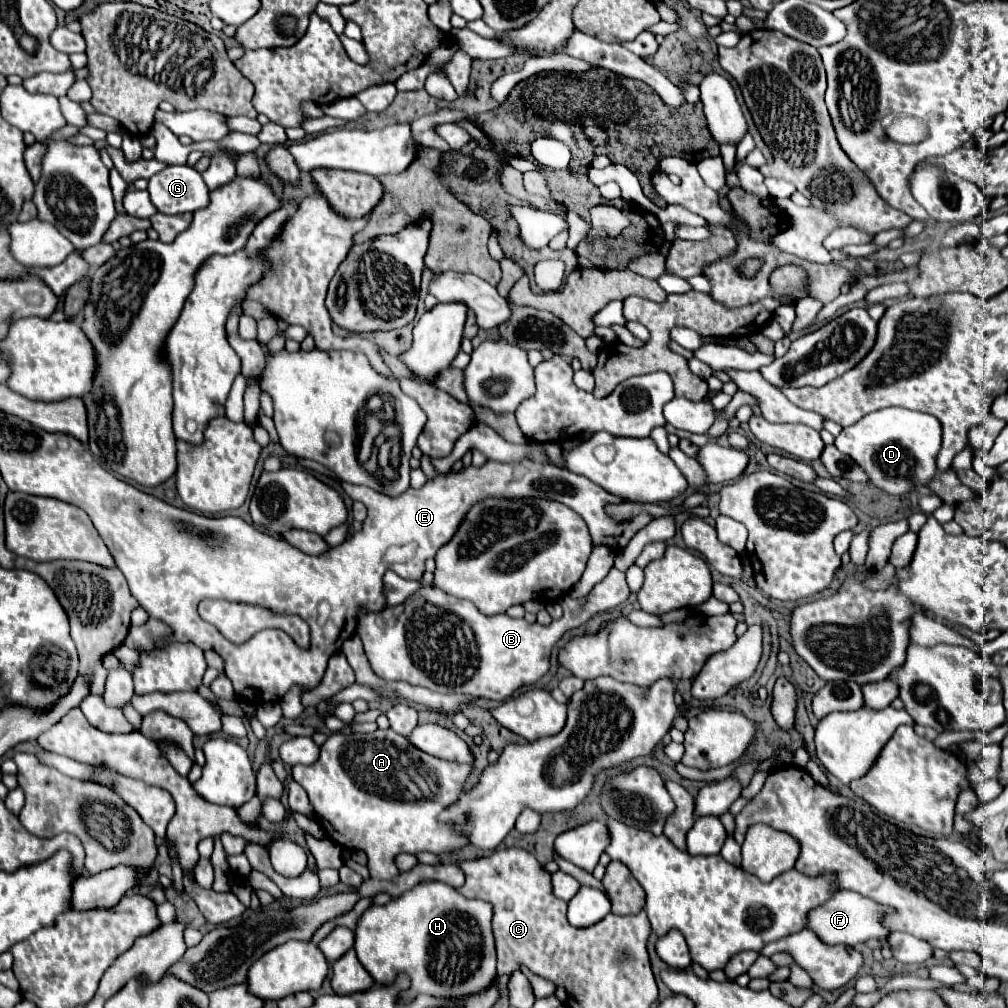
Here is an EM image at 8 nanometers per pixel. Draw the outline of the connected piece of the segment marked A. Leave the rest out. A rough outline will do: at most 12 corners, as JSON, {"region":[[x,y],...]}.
{"region":[[391,729],[293,765],[323,833],[395,879],[469,841],[437,815],[471,771]]}

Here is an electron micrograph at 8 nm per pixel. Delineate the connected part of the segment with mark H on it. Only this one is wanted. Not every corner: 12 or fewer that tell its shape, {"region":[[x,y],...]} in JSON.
{"region":[[423,883],[371,905],[355,951],[381,985],[465,997],[497,973],[487,901]]}

